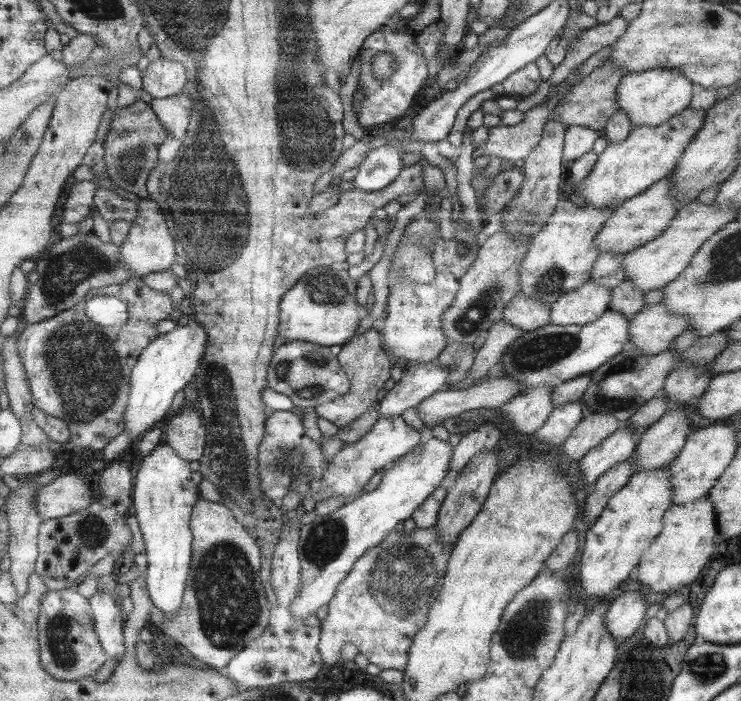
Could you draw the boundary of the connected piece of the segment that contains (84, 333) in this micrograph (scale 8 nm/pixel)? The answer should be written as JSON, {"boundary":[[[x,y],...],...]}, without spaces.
{"boundary":[[[130,277],[124,283],[92,289],[86,300],[94,296],[115,296],[128,307],[128,323],[120,329],[96,325],[86,314],[86,300],[78,302],[71,309],[64,310],[56,316],[41,322],[23,325],[18,337],[20,358],[23,359],[27,372],[28,386],[36,408],[44,410],[49,416],[56,416],[68,424],[70,429],[70,445],[102,450],[113,438],[124,432],[124,411],[131,398],[132,369],[136,361],[151,342],[159,337],[156,326],[160,320],[168,319],[172,308],[169,291],[156,291],[141,278]]]}

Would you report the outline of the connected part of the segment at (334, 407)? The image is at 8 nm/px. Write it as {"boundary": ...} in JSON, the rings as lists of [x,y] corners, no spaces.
{"boundary":[[[370,329],[361,336],[352,338],[350,342],[341,345],[337,359],[351,381],[351,387],[346,394],[315,407],[318,416],[322,416],[338,428],[342,428],[354,422],[362,412],[366,412],[368,406],[376,406],[376,392],[380,392],[380,388],[384,388],[384,382],[390,378],[390,370],[392,370],[390,357],[386,352],[382,352],[380,337],[381,334]]]}

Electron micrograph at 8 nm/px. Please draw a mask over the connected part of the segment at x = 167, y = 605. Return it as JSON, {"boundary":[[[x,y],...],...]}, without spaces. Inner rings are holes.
{"boundary":[[[166,442],[156,446],[143,458],[134,482],[132,502],[131,510],[140,523],[146,545],[148,572],[145,580],[150,601],[166,616],[178,614],[193,562],[191,514],[199,502],[188,460],[180,458]]]}

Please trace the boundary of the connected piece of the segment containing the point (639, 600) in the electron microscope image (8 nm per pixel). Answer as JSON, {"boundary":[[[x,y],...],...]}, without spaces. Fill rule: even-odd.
{"boundary":[[[642,589],[621,593],[618,597],[616,595],[611,600],[610,610],[604,613],[608,632],[616,640],[630,638],[640,628],[648,606],[649,602],[646,601]]]}

